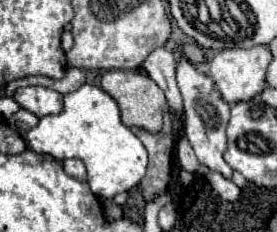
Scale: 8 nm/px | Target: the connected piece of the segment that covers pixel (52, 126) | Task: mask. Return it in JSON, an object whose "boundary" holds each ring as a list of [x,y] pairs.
{"boundary":[[[84,83],[80,89],[66,93],[62,113],[42,117],[38,125],[24,135],[24,141],[34,153],[52,155],[58,161],[70,157],[82,159],[88,169],[88,185],[100,201],[136,187],[148,165],[146,147],[120,121],[118,103],[102,87],[92,83]]]}

